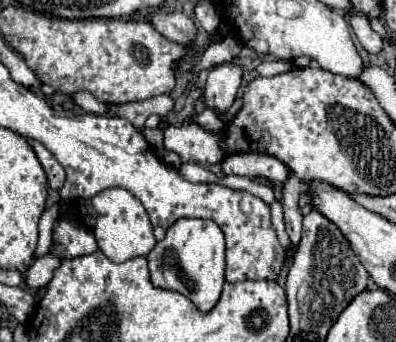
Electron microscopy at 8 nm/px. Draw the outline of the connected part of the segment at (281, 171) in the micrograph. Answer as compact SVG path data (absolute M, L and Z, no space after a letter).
M251 153L248 156L228 156L222 161L222 171L226 175L242 175L242 177L266 177L272 181L276 189L276 197L280 199L280 187L288 175L288 167L276 157L265 153Z

